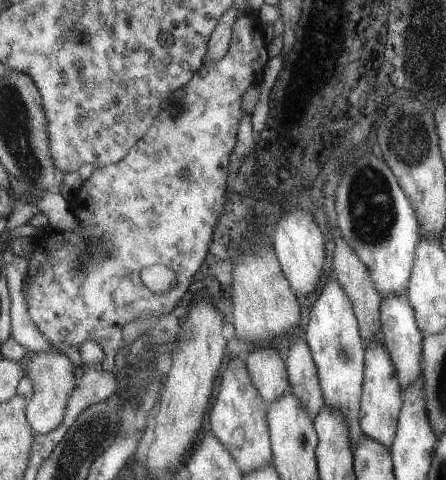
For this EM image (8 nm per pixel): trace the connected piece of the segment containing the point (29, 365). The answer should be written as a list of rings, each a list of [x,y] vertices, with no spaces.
[[[31,352],[23,360],[24,376],[32,381],[34,394],[30,397],[30,403],[26,405],[26,417],[28,423],[36,434],[46,435],[50,431],[56,431],[56,427],[64,421],[66,405],[70,393],[76,389],[75,372],[72,361],[65,355],[58,353]]]

